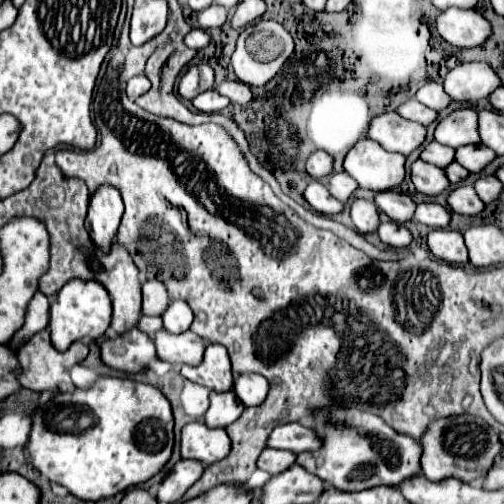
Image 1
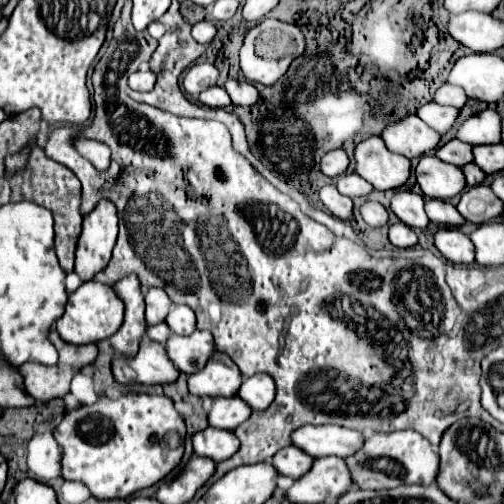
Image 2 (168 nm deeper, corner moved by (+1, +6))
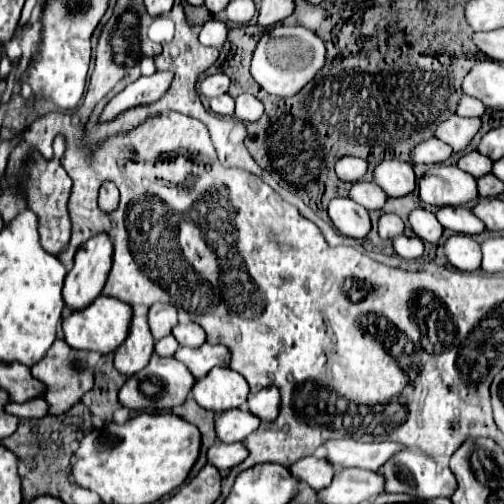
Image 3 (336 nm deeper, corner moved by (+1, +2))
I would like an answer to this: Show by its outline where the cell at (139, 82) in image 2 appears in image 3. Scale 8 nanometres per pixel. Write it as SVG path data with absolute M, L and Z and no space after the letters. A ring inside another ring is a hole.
M155 72L151 76L141 76L139 80L131 82L129 86L125 86L125 90L121 90L117 96L109 100L109 104L103 108L99 116L99 122L109 122L129 108L157 102L169 90L171 82L173 82L171 72Z

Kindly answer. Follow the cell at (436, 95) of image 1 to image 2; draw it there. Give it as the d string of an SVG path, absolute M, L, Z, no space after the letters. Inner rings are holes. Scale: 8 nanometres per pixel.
M443 84L443 86L435 92L433 100L435 100L437 104L463 108L463 104L467 102L467 96L465 96L465 92L463 92L461 88L455 88L455 86L451 86L451 84Z

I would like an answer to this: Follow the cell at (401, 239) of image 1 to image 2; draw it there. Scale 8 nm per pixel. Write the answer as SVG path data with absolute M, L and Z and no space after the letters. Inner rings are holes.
M397 222L397 224L389 226L389 240L397 248L411 248L411 246L417 244L417 234L407 224Z

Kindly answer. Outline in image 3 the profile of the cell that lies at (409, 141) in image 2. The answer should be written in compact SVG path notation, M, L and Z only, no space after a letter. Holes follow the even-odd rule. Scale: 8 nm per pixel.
M429 138L413 148L413 164L441 164L451 156L453 150L439 138Z

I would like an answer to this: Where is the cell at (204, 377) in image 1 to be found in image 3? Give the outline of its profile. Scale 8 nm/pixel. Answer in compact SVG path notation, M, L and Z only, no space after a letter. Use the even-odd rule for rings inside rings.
M213 368L205 378L197 380L193 388L193 398L197 400L197 404L217 414L245 406L247 396L247 380L231 368Z

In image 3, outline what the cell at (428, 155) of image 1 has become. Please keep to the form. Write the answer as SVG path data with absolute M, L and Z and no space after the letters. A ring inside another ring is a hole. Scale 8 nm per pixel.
M469 152L469 154L465 154L465 156L457 162L457 166L459 166L461 170L473 174L475 178L481 178L481 176L485 176L485 174L491 172L493 162L491 162L491 158L483 156L483 154L479 154L479 152Z

